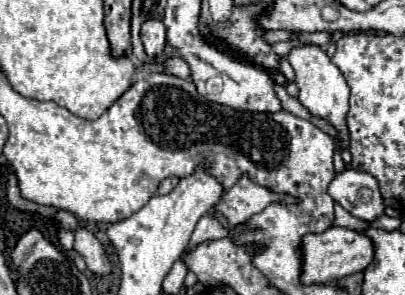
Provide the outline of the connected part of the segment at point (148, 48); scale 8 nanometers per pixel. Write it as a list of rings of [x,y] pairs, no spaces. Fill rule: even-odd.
[[[146,20],[142,24],[142,42],[144,42],[144,52],[150,58],[162,56],[164,44],[166,44],[166,28],[160,20]]]

